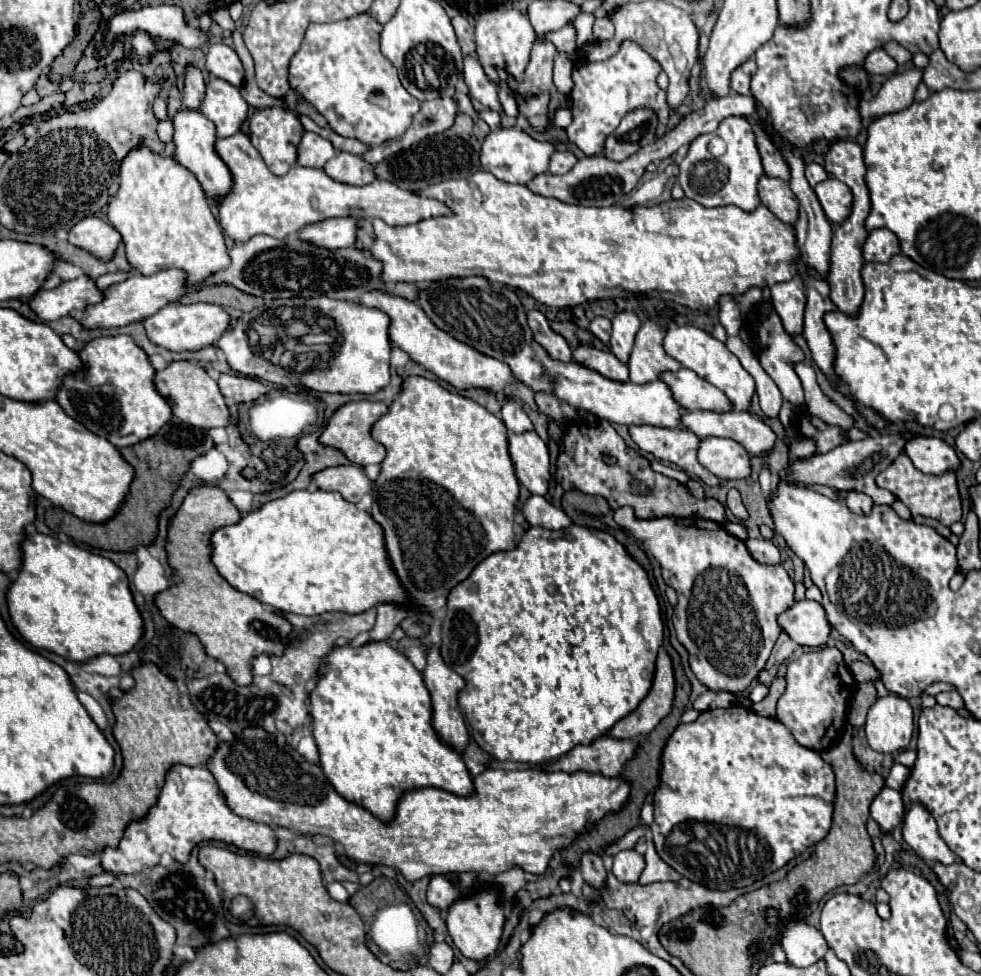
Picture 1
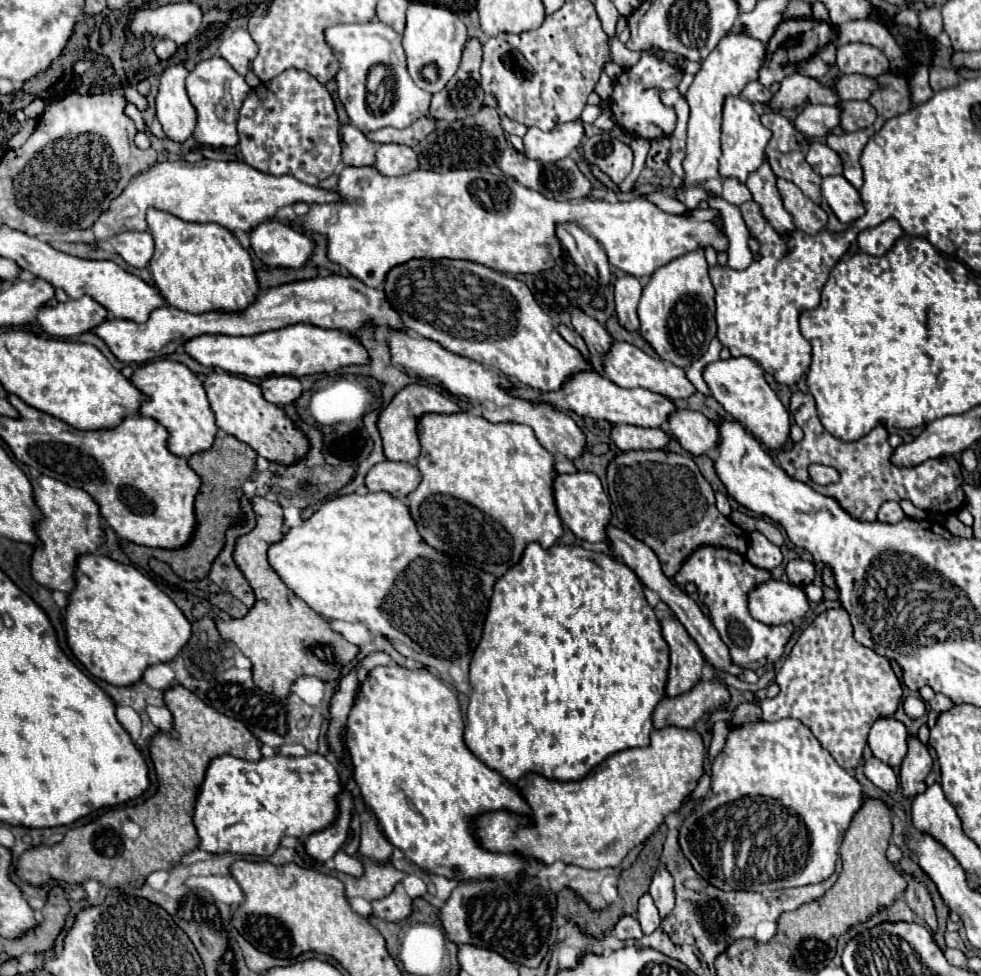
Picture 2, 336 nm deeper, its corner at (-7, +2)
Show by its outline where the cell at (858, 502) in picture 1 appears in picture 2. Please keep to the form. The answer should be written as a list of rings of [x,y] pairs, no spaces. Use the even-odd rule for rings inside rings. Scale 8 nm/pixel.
[[[886,501],[880,511],[878,511],[878,521],[884,521],[884,523],[898,523],[902,521],[906,515],[902,511],[902,507],[896,503],[896,501]]]

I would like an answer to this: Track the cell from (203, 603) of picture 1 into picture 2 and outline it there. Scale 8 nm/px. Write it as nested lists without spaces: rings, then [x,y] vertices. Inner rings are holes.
[[[254,497],[252,501],[256,511],[256,529],[238,539],[234,559],[256,591],[256,607],[252,607],[244,619],[218,621],[218,627],[220,635],[224,635],[228,641],[234,641],[252,661],[254,683],[262,691],[278,697],[290,697],[290,687],[298,677],[310,675],[318,677],[320,681],[336,681],[340,677],[340,667],[354,661],[360,649],[336,633],[328,619],[310,609],[292,591],[286,591],[286,585],[268,563],[268,547],[284,537],[282,507],[264,497]]]

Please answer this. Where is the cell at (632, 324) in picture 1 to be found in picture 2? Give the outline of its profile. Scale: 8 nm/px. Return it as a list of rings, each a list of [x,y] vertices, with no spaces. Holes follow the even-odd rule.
[[[620,275],[614,281],[614,301],[616,301],[618,321],[630,331],[636,331],[640,327],[638,313],[636,313],[640,297],[642,297],[642,285],[638,277]]]

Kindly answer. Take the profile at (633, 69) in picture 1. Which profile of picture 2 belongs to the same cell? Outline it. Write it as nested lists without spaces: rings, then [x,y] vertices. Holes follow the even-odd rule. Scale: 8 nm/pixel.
[[[644,49],[642,57],[636,65],[630,69],[624,69],[624,73],[614,81],[614,93],[610,99],[610,111],[616,119],[616,123],[626,129],[632,137],[642,139],[658,139],[658,137],[670,137],[676,127],[676,113],[672,107],[664,107],[658,95],[656,87],[674,89],[678,87],[682,79],[682,69],[676,65],[666,63],[664,59],[658,59],[658,49]]]

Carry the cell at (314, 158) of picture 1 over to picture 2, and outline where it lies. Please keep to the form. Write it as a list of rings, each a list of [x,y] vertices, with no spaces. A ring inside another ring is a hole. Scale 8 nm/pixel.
[[[342,125],[342,163],[344,165],[372,165],[376,161],[376,143],[372,143],[360,129],[354,125]]]

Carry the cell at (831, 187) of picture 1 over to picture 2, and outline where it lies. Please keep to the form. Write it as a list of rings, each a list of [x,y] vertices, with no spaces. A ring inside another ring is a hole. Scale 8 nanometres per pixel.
[[[844,175],[826,177],[822,181],[822,197],[842,223],[852,223],[866,213],[860,193],[848,183]]]

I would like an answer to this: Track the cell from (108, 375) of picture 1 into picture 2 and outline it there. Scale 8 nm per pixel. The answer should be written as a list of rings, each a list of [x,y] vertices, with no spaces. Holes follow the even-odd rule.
[[[158,359],[138,367],[130,379],[142,393],[150,397],[148,403],[140,407],[140,415],[156,419],[170,433],[168,449],[180,457],[192,457],[196,453],[208,451],[216,439],[216,417],[206,397],[202,381],[182,363]]]

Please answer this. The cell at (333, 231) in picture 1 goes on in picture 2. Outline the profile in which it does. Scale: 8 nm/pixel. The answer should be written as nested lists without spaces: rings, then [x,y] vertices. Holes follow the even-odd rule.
[[[264,221],[250,231],[250,247],[268,267],[302,267],[314,251],[308,235],[278,223]]]

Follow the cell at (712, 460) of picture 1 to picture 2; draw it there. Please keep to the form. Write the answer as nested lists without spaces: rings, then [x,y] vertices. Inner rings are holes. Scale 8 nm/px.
[[[674,409],[668,415],[668,431],[692,455],[704,455],[706,451],[716,449],[720,439],[716,425],[692,409]]]

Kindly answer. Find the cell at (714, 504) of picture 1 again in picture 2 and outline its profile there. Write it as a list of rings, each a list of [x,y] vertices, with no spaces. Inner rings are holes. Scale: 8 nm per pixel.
[[[628,451],[608,465],[608,493],[616,503],[624,529],[646,543],[660,559],[662,571],[672,579],[684,559],[704,545],[726,547],[740,555],[748,551],[748,535],[716,509],[714,491],[690,457],[668,451]]]

